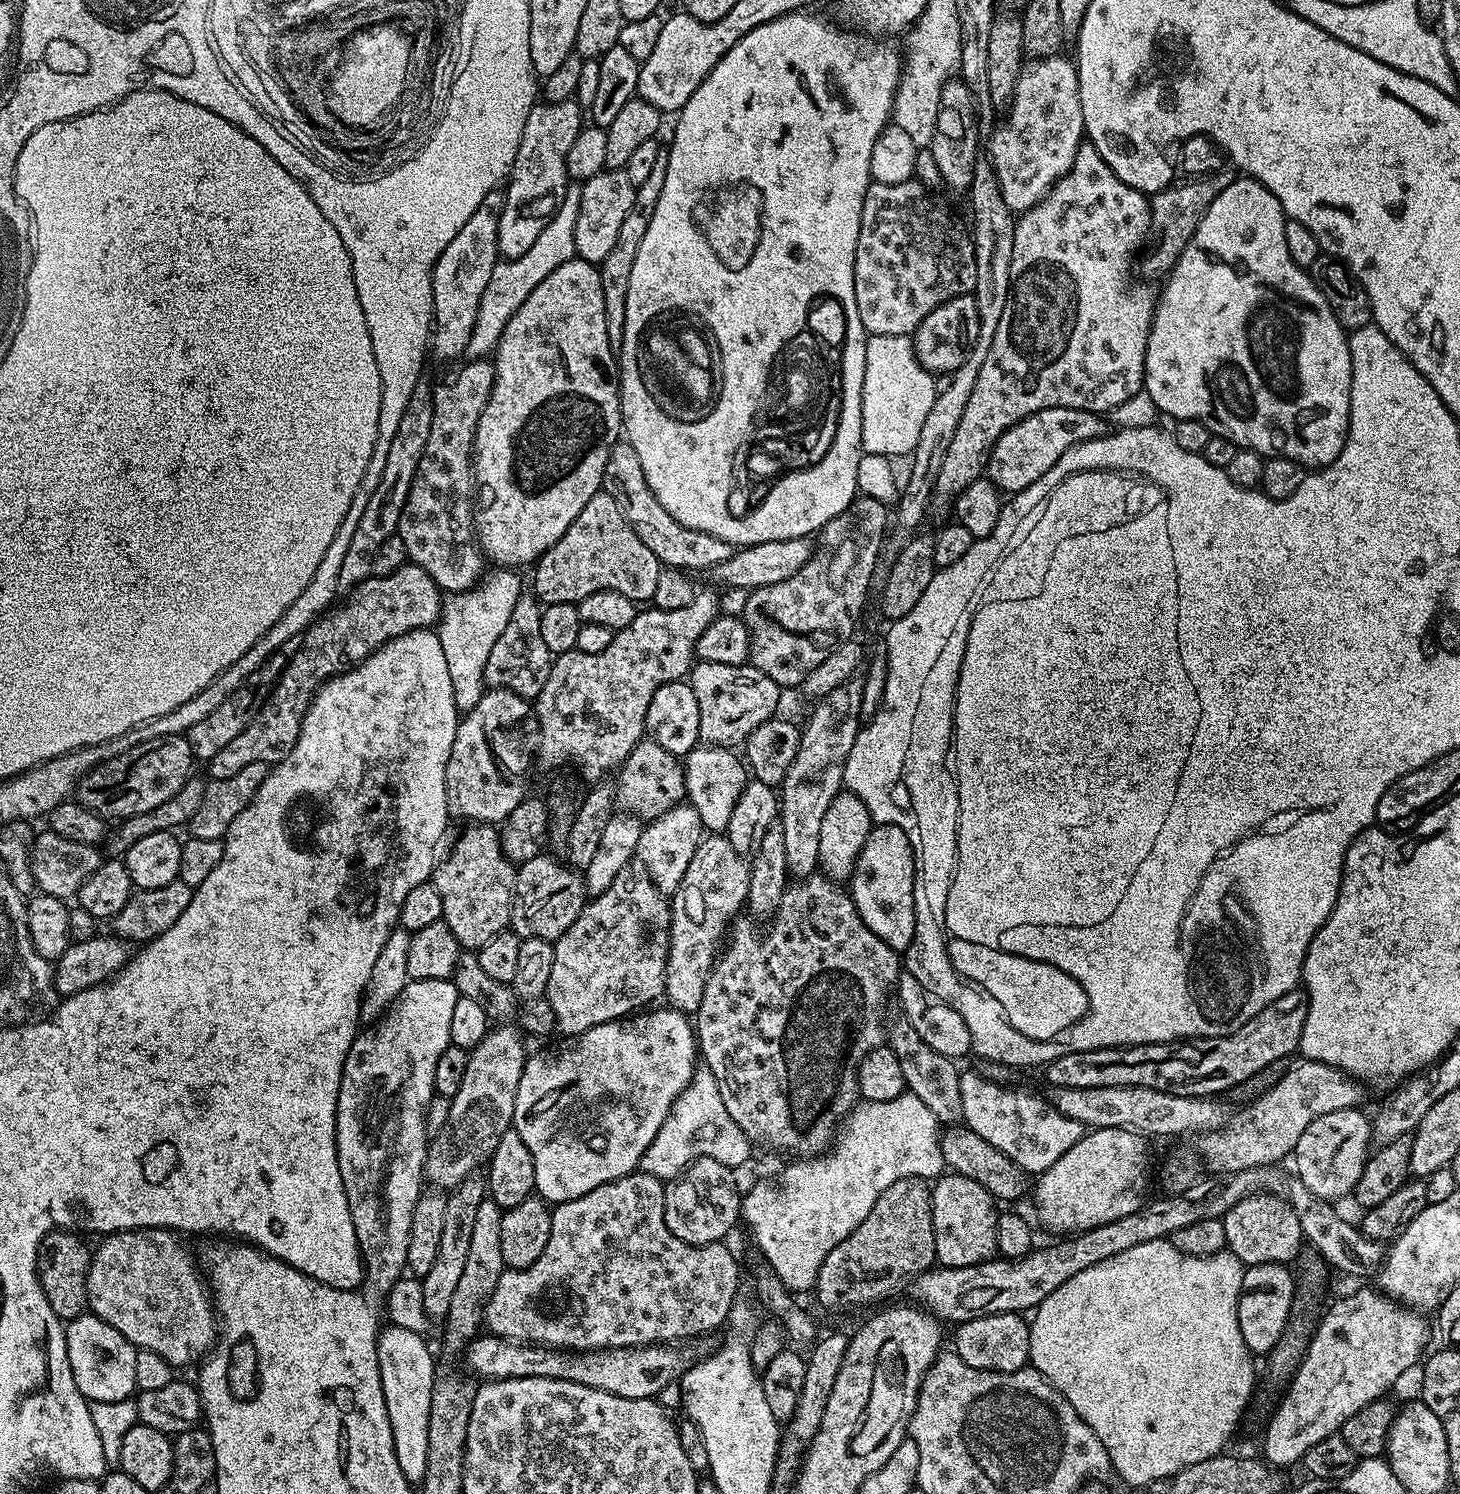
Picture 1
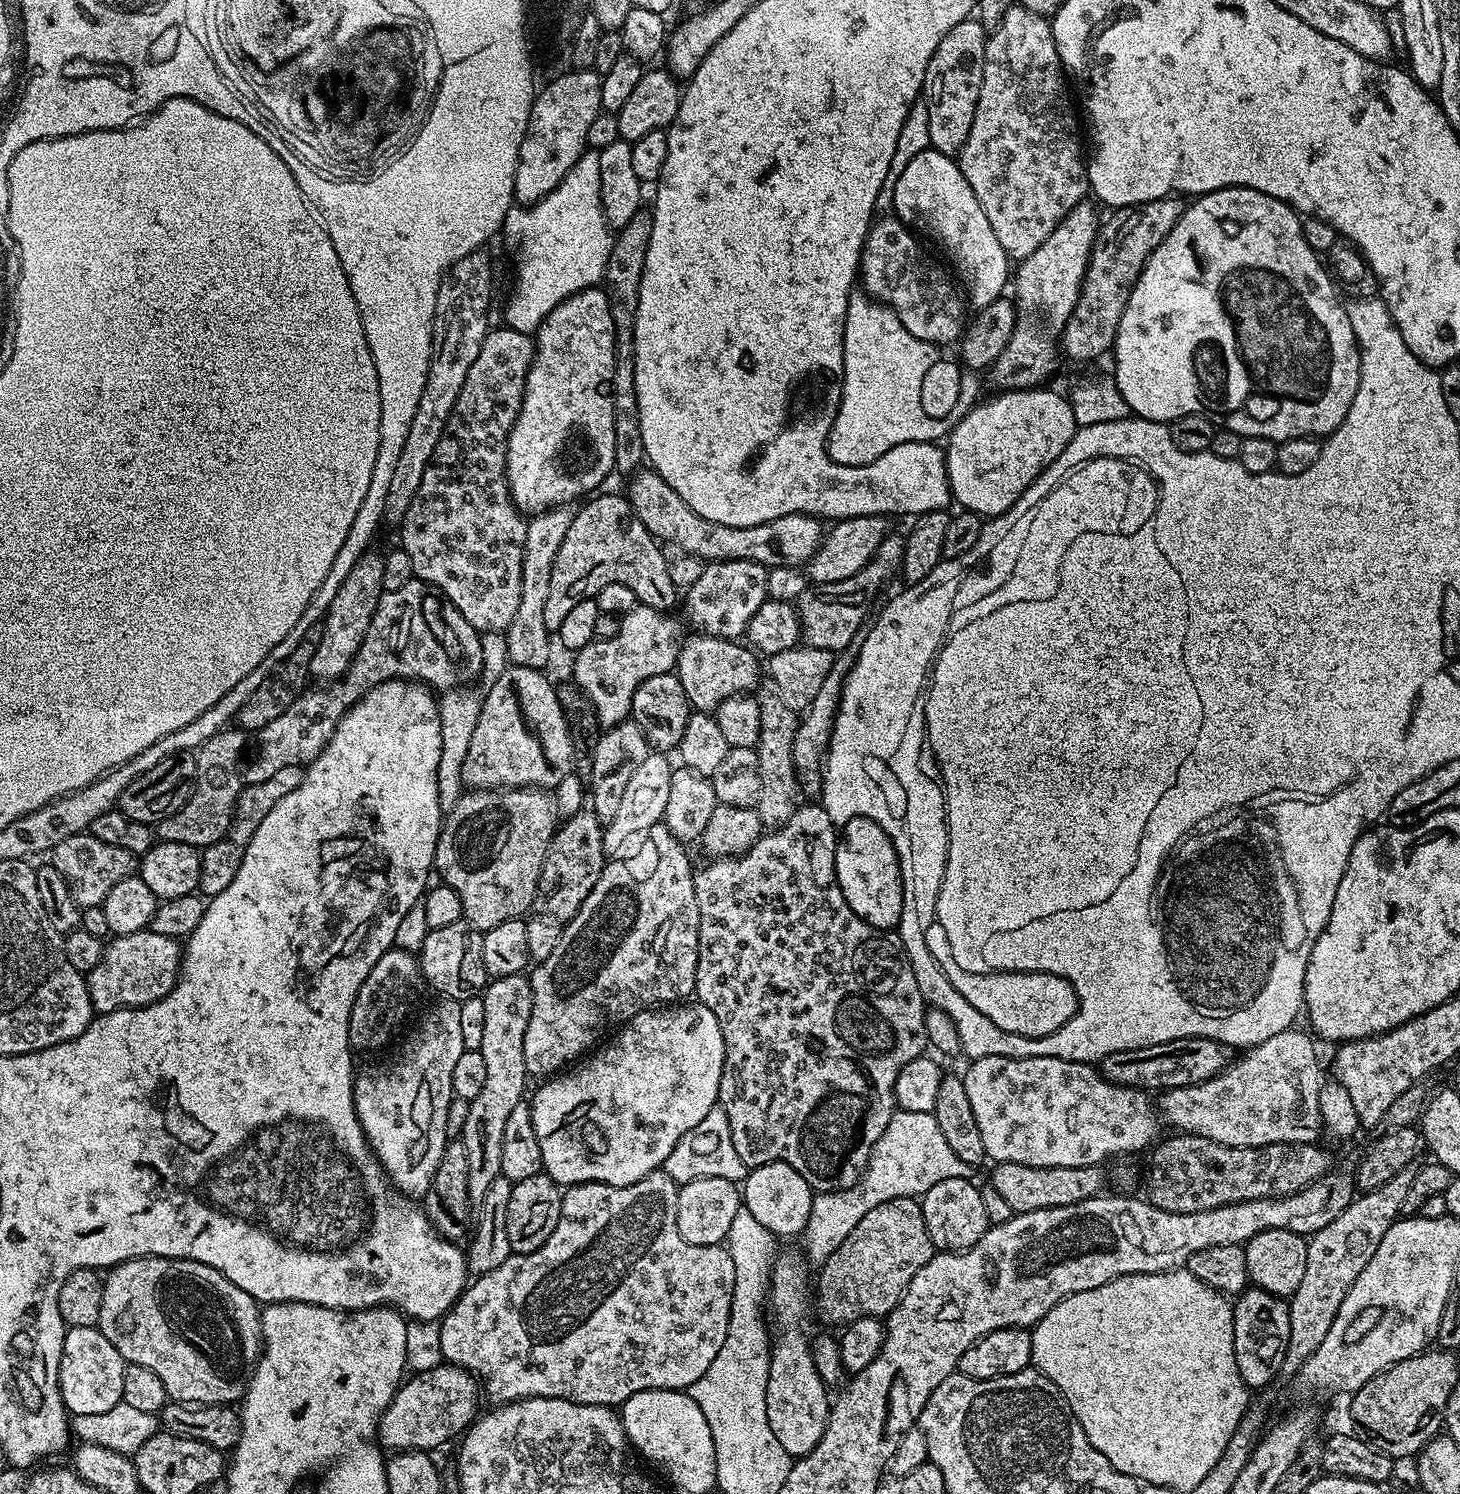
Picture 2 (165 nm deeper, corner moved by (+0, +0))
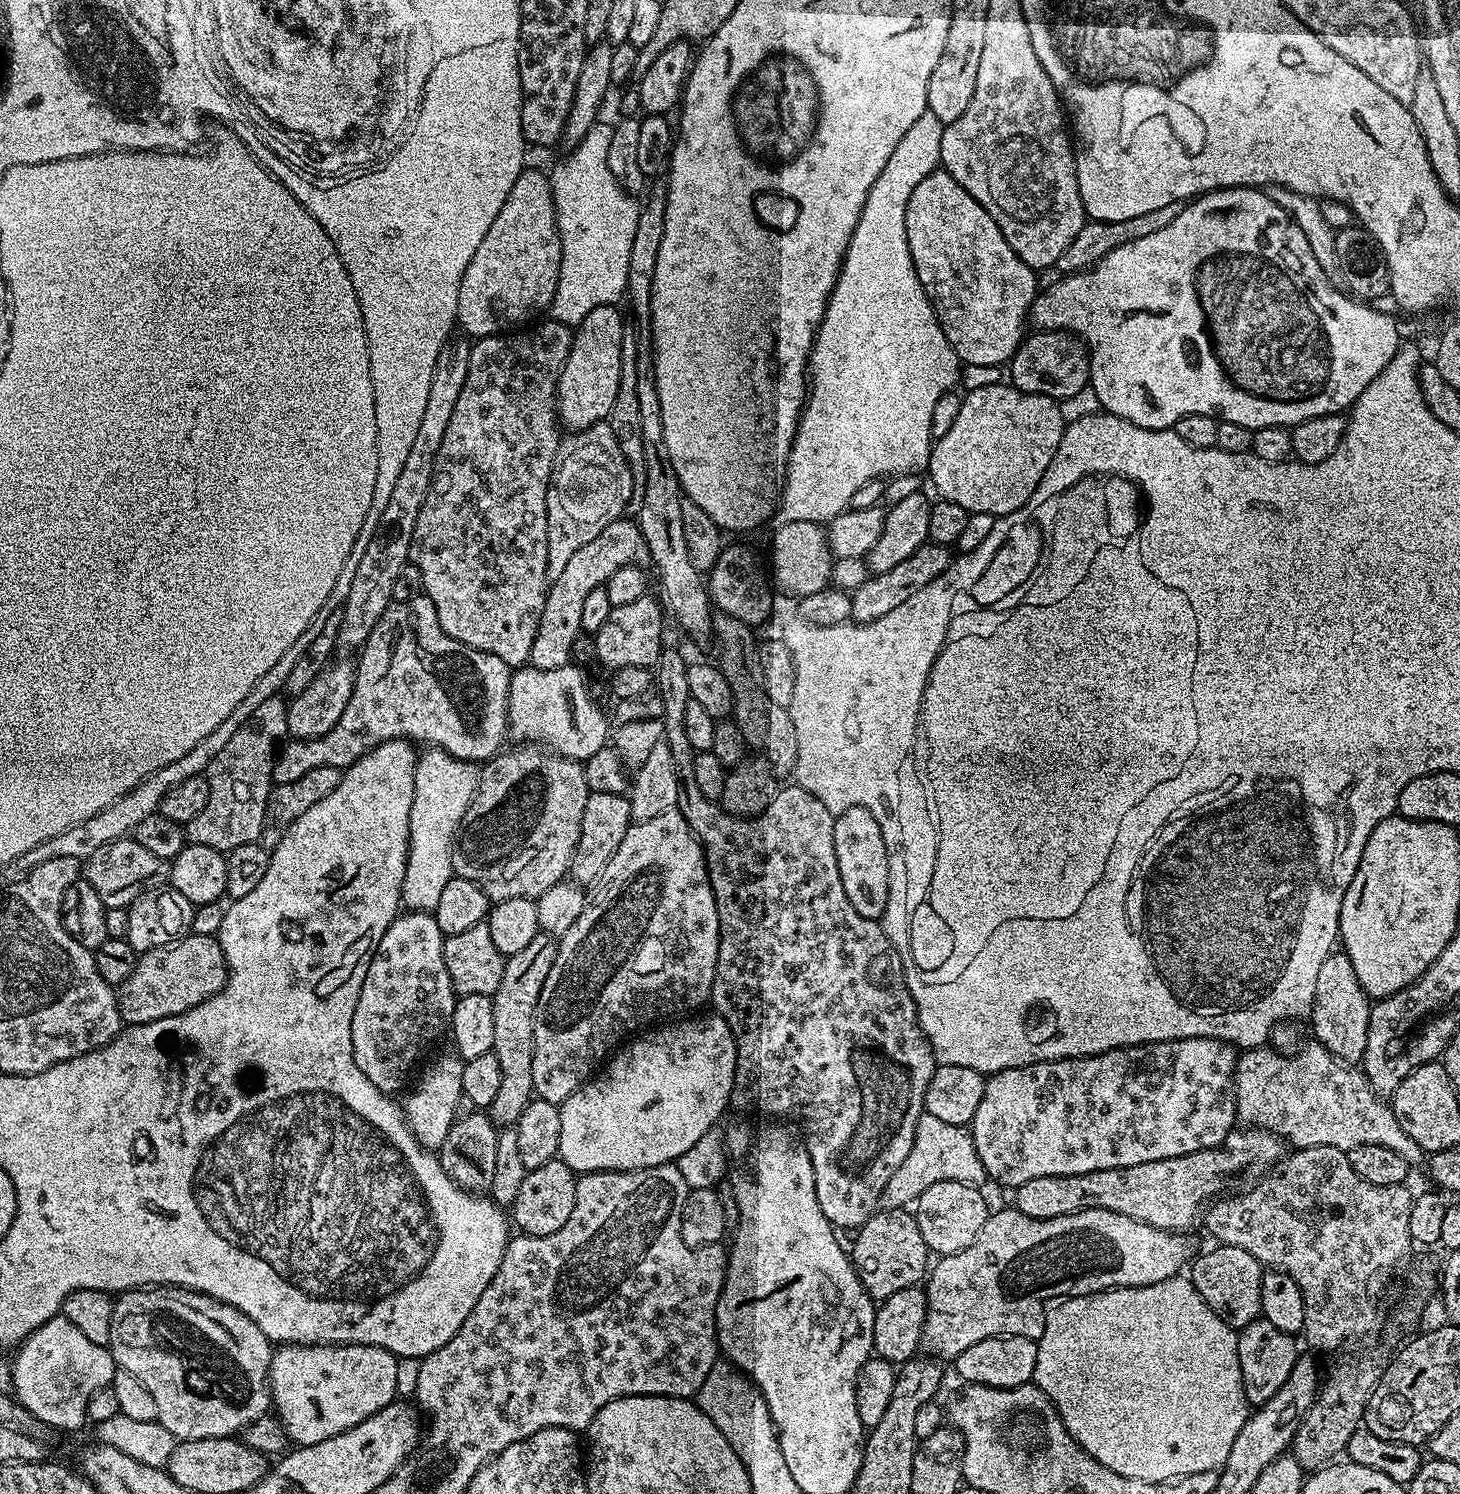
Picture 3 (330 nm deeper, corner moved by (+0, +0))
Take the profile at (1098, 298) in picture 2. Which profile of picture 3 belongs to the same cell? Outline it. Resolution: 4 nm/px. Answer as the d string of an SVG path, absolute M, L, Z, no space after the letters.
M1036 330L1021 343L1020 349L1010 361L1012 377L1010 383L1019 392L1029 392L1039 396L1048 396L1054 401L1070 398L1070 394L1078 394L1078 390L1089 387L1088 382L1088 345L1079 336L1068 330Z

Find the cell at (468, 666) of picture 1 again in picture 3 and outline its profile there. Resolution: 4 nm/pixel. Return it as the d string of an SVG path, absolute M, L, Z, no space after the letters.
M429 747L419 753L414 774L414 802L410 806L410 838L406 878L400 899L405 909L435 913L446 882L453 878L452 842L480 785L479 763L454 758L446 750Z

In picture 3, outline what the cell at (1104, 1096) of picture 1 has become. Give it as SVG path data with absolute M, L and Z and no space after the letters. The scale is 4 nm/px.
M1315 1042L1305 1043L1299 1050L1285 1054L1271 1046L1250 1048L1239 1053L1236 1062L1236 1118L1249 1128L1264 1128L1296 1148L1334 1146L1349 1152L1354 1146L1386 1146L1402 1154L1410 1166L1425 1159L1424 1149L1398 1126L1391 1103L1374 1090L1363 1067L1338 1060Z

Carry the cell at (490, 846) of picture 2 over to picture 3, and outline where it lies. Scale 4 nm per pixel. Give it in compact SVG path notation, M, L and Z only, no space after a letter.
M524 742L519 746L512 746L492 757L480 769L480 785L462 818L460 828L456 831L456 839L452 842L452 871L455 875L474 882L488 896L489 901L495 902L506 898L526 898L535 900L537 896L546 894L550 886L561 883L569 875L568 867L578 842L578 834L582 828L582 810L586 810L586 802L590 795L586 774L581 761L571 760L565 756L557 756L555 752L544 746L537 746L532 742Z

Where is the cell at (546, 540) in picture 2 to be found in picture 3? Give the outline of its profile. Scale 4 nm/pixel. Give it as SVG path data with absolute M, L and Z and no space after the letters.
M608 423L592 424L563 437L546 494L546 570L549 581L560 577L566 562L574 558L574 550L582 550L582 546L598 538L610 522L624 516L631 493L630 466Z

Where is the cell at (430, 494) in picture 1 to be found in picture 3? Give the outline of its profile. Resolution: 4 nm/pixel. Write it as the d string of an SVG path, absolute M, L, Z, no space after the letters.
M551 318L545 320L545 324L537 323L532 326L537 328L529 327L527 330L513 331L511 334L481 336L471 345L466 380L462 384L462 392L458 396L458 402L455 403L454 412L442 436L441 446L438 447L428 493L425 494L425 500L418 510L413 542L409 550L410 563L421 571L423 595L428 596L430 602L434 602L434 610L438 614L438 622L442 630L446 630L450 638L474 650L482 650L486 654L494 654L494 658L502 658L502 662L506 662L513 670L529 663L528 655L534 646L534 634L538 634L538 622L542 618L542 610L548 597L550 581L546 570L546 530L548 529L546 494L552 477L552 465L556 463L562 443L562 432L558 427L556 411L556 387L564 360L570 354L574 335L569 325L559 324L557 320Z

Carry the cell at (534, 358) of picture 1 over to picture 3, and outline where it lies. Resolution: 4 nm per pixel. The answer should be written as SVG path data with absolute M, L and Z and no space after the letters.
M614 304L598 306L598 310L590 310L575 329L570 354L564 360L556 387L556 411L559 423L565 429L579 430L607 421L614 406L620 377L620 347L626 323L625 317L620 317L620 310Z

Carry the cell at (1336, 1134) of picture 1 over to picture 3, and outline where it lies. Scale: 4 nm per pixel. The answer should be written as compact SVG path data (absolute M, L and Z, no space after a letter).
M1334 950L1322 962L1322 970L1318 970L1318 982L1312 995L1312 1032L1315 1043L1326 1046L1330 1054L1338 1060L1353 1066L1364 1059L1366 1038L1370 1026L1370 1010L1372 1004L1364 987L1358 982L1358 974L1354 974L1354 966L1343 950Z

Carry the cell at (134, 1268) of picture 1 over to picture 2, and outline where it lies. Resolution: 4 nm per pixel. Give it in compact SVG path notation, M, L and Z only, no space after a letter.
M143 1256L134 1258L116 1265L103 1277L104 1289L102 1290L102 1314L100 1315L99 1329L105 1338L122 1354L122 1358L129 1364L147 1366L154 1370L158 1378L162 1378L162 1386L166 1386L166 1394L169 1401L178 1404L222 1404L225 1406L235 1405L243 1401L244 1392L248 1388L248 1382L252 1378L252 1372L256 1369L256 1362L260 1359L262 1341L260 1338L260 1314L261 1305L246 1290L238 1290L230 1278L226 1278L214 1266L206 1266L206 1262L194 1262L193 1260L175 1260L165 1256Z

